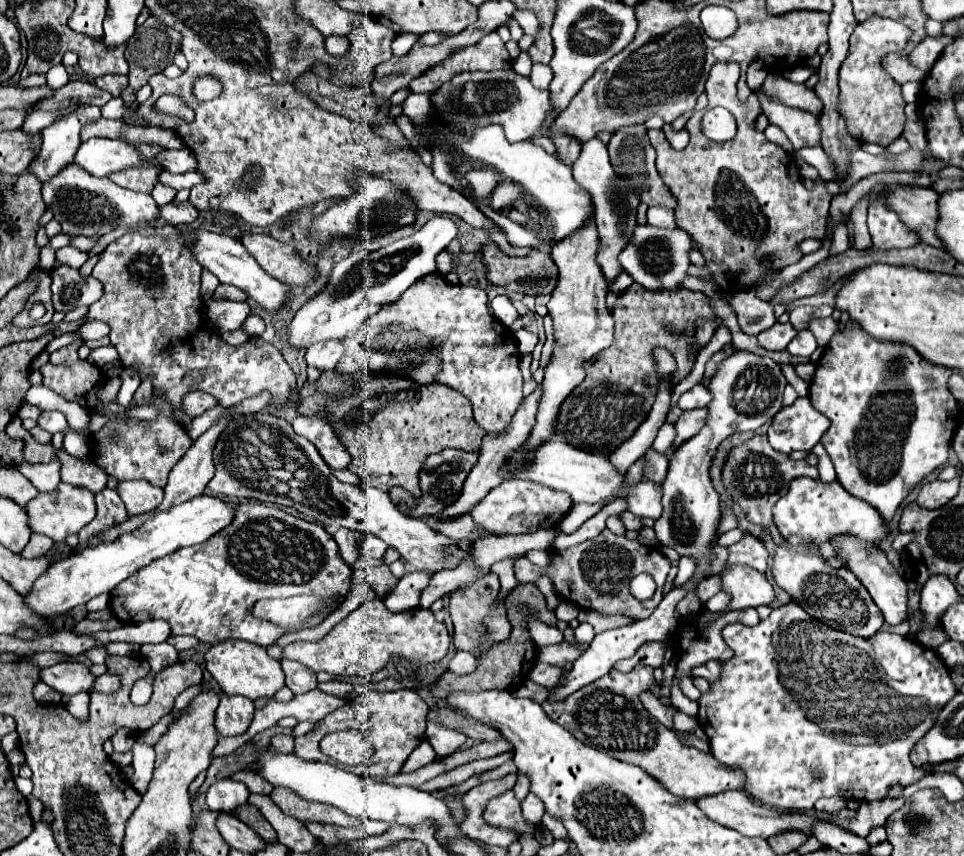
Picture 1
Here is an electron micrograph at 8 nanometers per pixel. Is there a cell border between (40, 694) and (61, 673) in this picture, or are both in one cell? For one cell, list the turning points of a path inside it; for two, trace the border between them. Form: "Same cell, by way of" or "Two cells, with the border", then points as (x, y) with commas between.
Two cells, with the border (40, 680), (43, 681), (43, 683), (46, 683), (52, 690), (59, 692), (65, 698)

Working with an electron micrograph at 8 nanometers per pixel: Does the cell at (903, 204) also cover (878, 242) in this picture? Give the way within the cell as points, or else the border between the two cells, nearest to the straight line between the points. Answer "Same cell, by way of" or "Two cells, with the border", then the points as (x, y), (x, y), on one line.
Two cells, with the border (885, 194), (888, 206), (895, 210), (895, 213), (897, 213), (905, 225), (908, 225), (920, 235), (922, 242)

